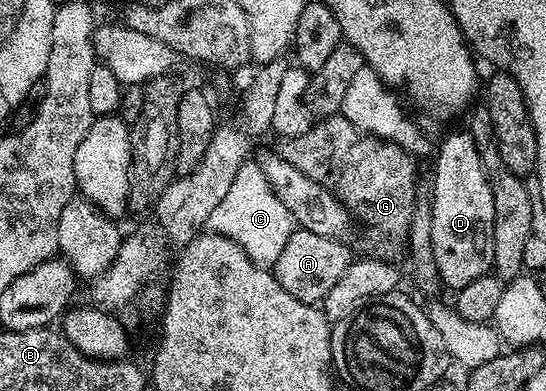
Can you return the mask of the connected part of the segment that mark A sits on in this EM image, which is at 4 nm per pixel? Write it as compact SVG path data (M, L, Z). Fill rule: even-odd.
M293 230L290 241L286 241L278 261L270 269L272 276L276 278L278 285L282 285L282 289L286 289L286 293L298 297L298 301L319 304L352 264L354 255L353 252L348 252L348 246L347 242L338 239L318 237L318 233Z

